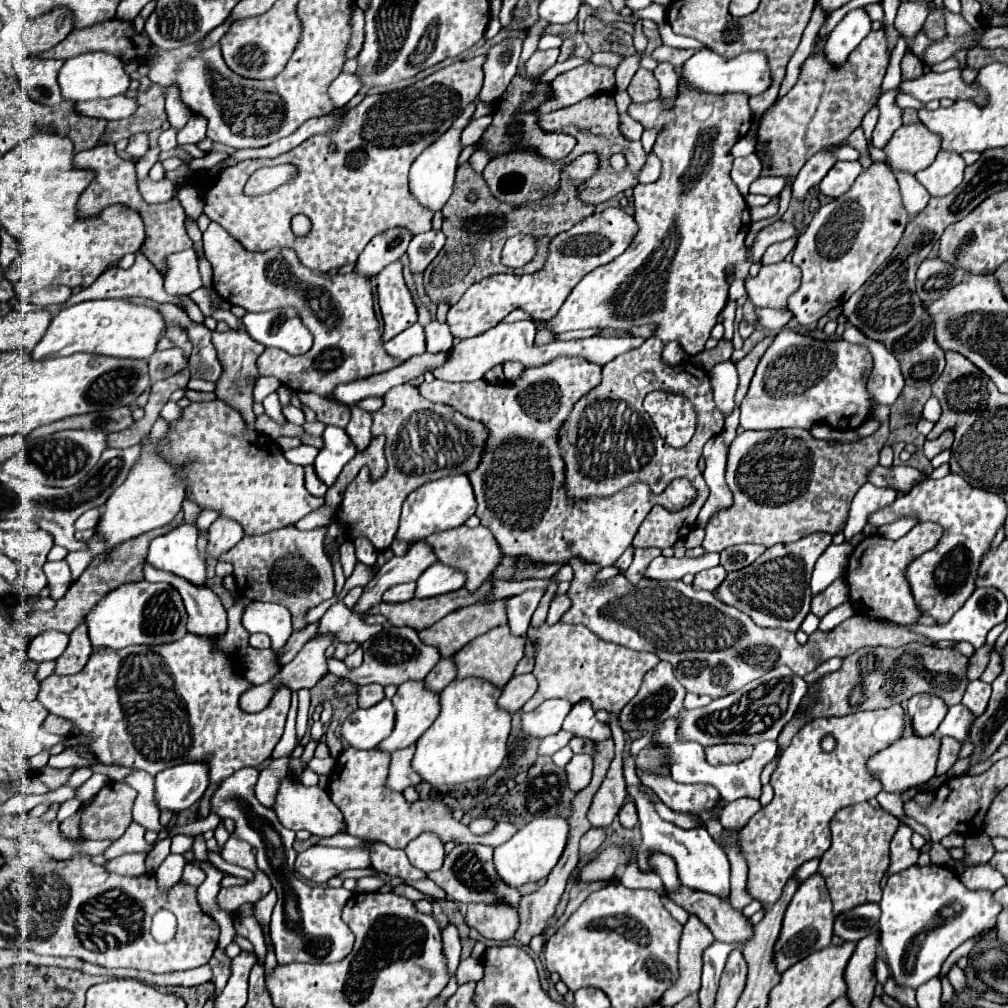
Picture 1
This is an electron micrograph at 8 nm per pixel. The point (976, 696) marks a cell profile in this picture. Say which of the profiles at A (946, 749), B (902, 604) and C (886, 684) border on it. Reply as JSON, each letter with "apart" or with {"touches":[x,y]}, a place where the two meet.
{"A":"apart","B":"apart","C":{"touches":[964,692]}}

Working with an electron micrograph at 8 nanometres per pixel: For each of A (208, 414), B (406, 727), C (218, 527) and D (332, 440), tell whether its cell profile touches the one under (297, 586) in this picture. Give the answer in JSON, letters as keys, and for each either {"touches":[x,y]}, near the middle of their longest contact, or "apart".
{"A":{"touches":[269,532]},"B":"apart","C":{"touches":[231,547]},"D":"apart"}

